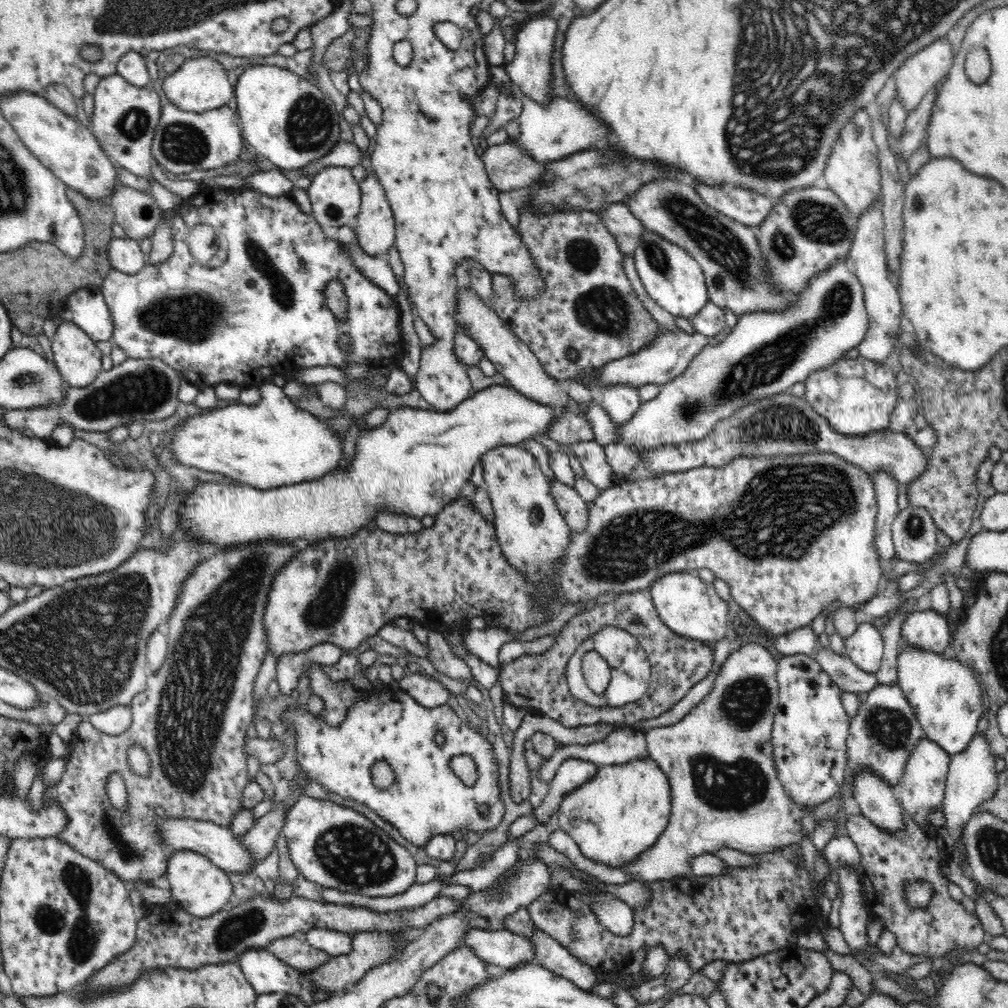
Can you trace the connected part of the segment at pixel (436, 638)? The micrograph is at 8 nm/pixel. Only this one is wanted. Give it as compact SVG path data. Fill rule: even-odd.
M437 631L428 633L426 659L433 667L448 678L460 681L474 682L472 669L461 658L458 658L449 647L444 636Z

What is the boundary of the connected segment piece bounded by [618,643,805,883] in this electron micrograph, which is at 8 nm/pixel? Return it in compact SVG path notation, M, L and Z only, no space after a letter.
M747 643L742 645L739 649L731 652L727 656L725 662L720 665L714 682L710 686L710 693L704 698L696 707L693 707L685 717L677 724L672 726L662 726L660 728L652 728L645 732L645 739L647 742L647 749L649 756L658 763L667 774L669 783L671 784L671 813L669 816L668 826L662 832L662 835L656 839L656 842L638 854L636 860L626 862L622 866L618 866L620 871L624 871L626 875L630 875L632 880L648 883L650 881L662 881L666 878L678 878L678 876L687 876L690 863L688 860L700 854L712 853L718 848L733 848L741 850L748 854L764 854L772 852L772 850L780 849L786 846L797 847L802 838L802 818L805 816L805 808L800 806L794 799L786 792L782 781L778 778L776 771L776 761L774 761L772 732L774 717L780 708L780 691L777 679L777 660L772 657L772 653L767 648L759 643Z

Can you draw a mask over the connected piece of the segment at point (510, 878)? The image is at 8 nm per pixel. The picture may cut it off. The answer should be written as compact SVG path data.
M518 858L494 884L472 891L466 896L462 906L470 916L484 918L487 921L485 928L488 930L500 930L506 928L504 921L508 916L512 916L520 907L527 907L541 894L550 892L550 884L551 868L544 861L540 858Z

